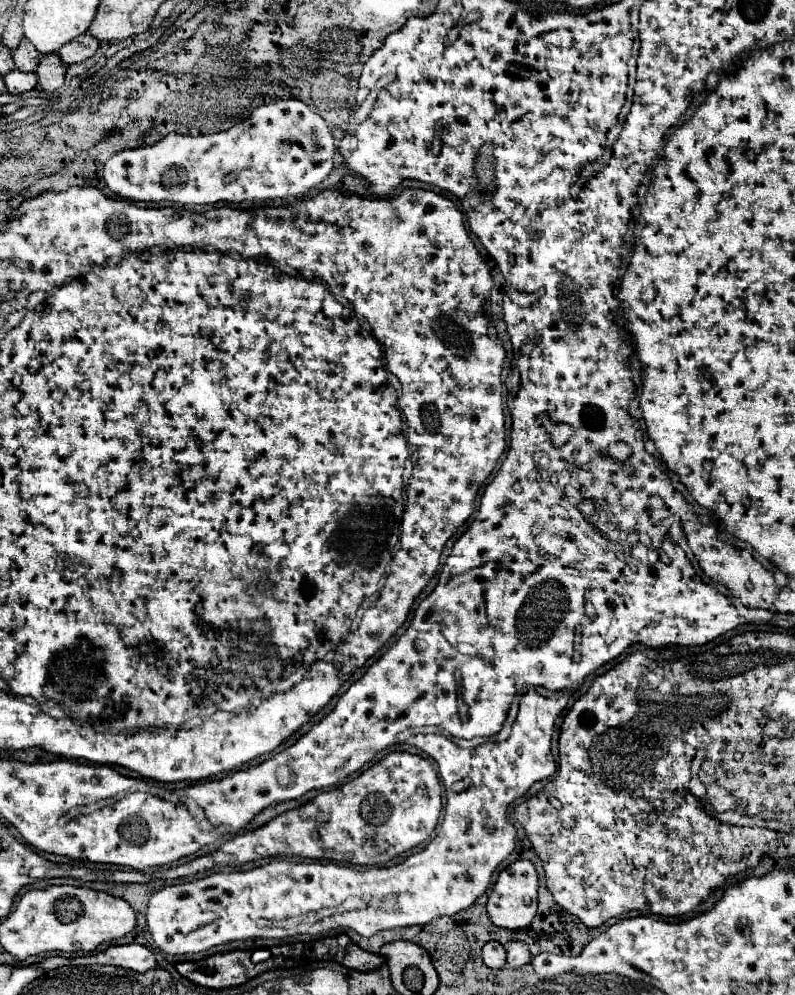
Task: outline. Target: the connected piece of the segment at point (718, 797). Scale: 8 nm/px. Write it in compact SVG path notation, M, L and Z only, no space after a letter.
M709 785L707 787L705 799L714 805L716 811L734 809L734 801L736 801L734 795L728 795L728 791L722 789L722 787L718 787L718 785Z

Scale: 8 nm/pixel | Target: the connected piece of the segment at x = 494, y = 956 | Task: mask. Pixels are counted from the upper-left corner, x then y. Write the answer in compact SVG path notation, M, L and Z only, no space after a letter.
M490 941L484 945L482 949L482 959L488 967L494 967L494 969L500 969L506 965L506 949L502 943L496 943L496 941Z

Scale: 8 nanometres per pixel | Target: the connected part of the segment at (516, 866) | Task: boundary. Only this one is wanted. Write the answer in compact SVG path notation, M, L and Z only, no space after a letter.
M514 861L500 875L488 897L488 915L494 925L506 929L524 929L530 925L538 911L538 873L532 861Z

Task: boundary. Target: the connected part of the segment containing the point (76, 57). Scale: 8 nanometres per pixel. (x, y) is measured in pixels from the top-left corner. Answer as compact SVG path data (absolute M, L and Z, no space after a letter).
M84 33L84 35L76 37L74 41L66 43L66 45L58 51L58 55L60 55L60 59L62 59L66 65L72 65L72 63L82 63L84 59L92 57L92 55L96 53L96 49L98 49L98 41L96 41L94 37L90 37L88 33Z

